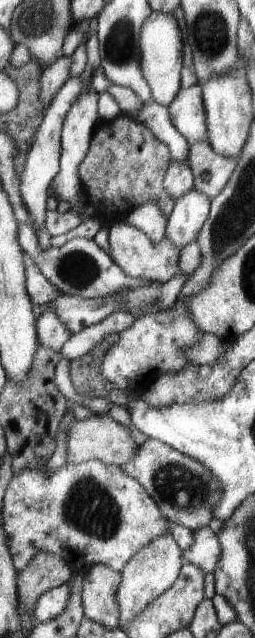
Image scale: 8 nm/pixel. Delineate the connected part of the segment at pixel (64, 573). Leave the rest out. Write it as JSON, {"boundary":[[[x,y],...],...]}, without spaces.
{"boundary":[[[38,551],[17,577],[18,599],[22,601],[28,617],[35,619],[34,607],[42,593],[66,584],[70,577],[71,569],[65,561],[46,551]]]}

